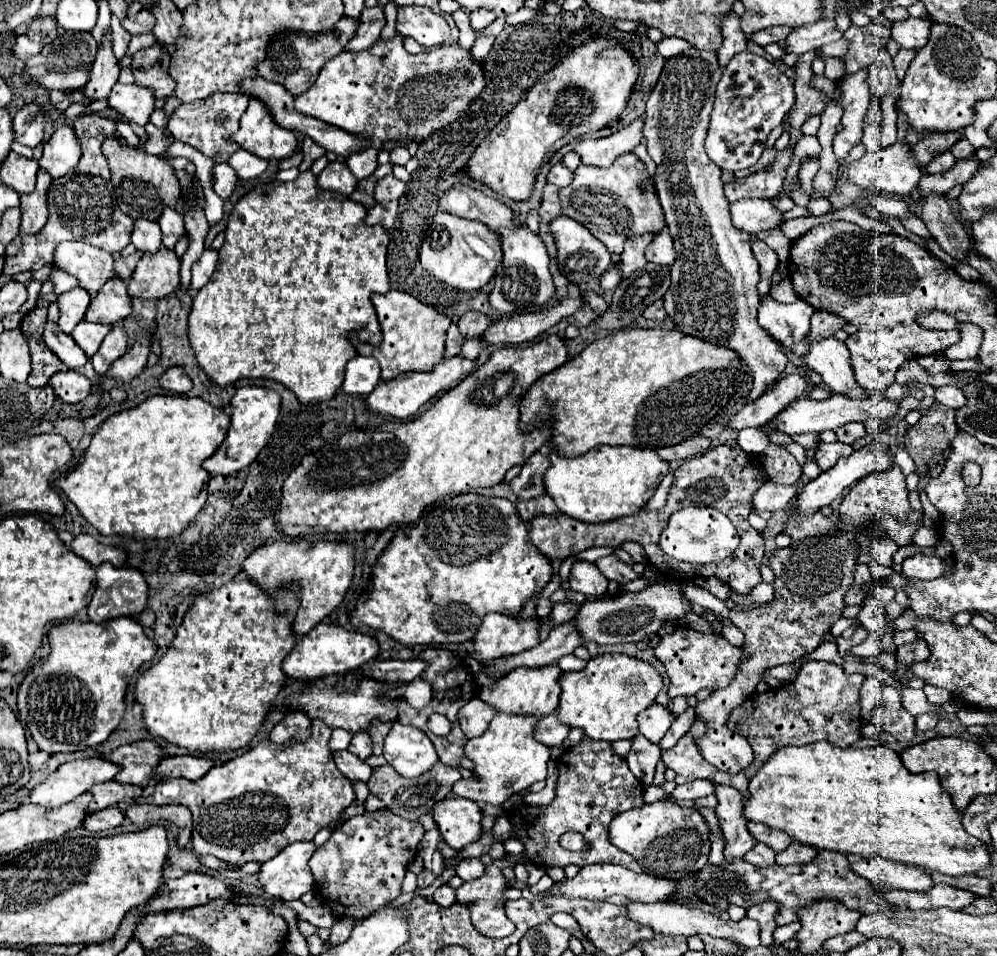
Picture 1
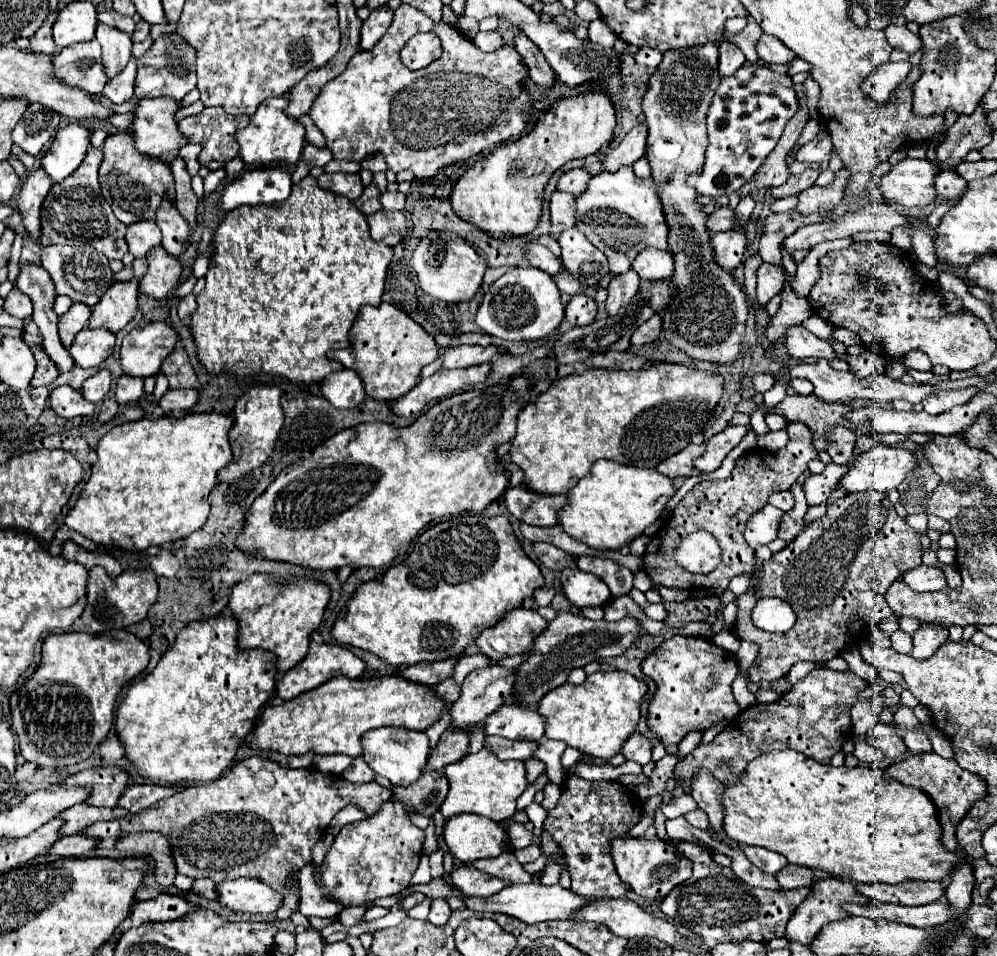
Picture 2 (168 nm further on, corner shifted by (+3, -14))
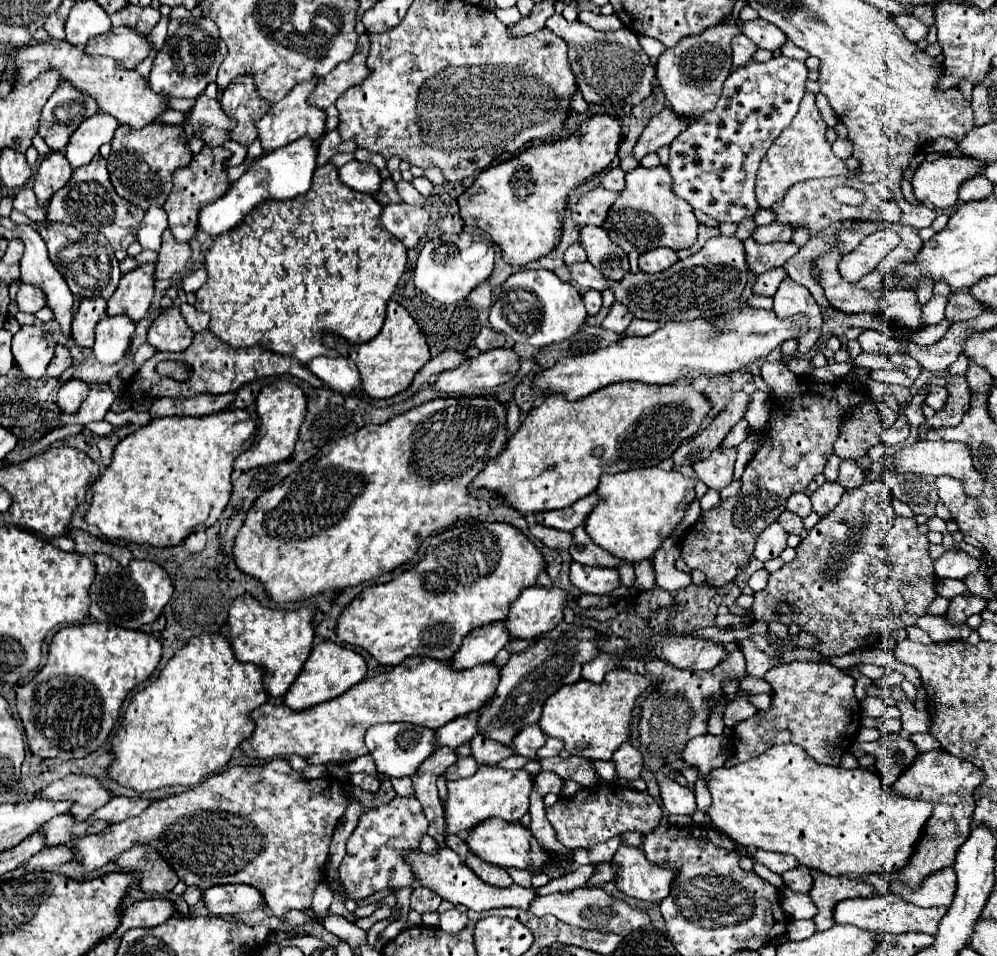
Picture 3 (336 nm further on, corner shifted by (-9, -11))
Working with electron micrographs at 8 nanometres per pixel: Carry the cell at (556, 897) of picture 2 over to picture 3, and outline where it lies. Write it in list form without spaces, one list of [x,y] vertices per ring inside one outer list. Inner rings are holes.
[[[443,846],[435,856],[423,854],[423,852],[413,852],[407,856],[413,864],[413,870],[417,872],[417,880],[431,888],[433,892],[437,892],[441,898],[453,902],[453,904],[463,904],[469,910],[493,910],[493,908],[521,908],[521,910],[529,910],[529,904],[539,896],[535,888],[523,888],[519,884],[511,884],[509,888],[493,888],[489,884],[483,884],[481,880],[477,880],[477,876],[461,862],[461,858],[449,850],[447,846]]]

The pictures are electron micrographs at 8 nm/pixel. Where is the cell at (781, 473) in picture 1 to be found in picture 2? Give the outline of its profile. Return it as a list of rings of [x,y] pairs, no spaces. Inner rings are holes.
[[[779,491],[779,493],[773,493],[773,495],[769,497],[769,505],[773,505],[773,507],[781,509],[783,513],[787,513],[787,511],[793,509],[795,499],[793,499],[791,491]]]

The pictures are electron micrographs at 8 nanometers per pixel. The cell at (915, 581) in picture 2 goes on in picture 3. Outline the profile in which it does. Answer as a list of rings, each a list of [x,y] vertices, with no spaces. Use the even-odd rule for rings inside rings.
[[[959,550],[959,552],[945,552],[941,558],[935,560],[935,576],[945,580],[945,578],[953,578],[953,580],[963,580],[967,574],[979,570],[979,560],[969,556],[967,552]]]

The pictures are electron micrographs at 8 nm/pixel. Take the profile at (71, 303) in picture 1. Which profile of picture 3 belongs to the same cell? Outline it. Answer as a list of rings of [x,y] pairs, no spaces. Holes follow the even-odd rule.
[[[83,298],[81,304],[79,304],[79,310],[77,314],[73,316],[73,340],[77,342],[77,346],[83,346],[83,348],[91,348],[93,346],[93,330],[95,330],[95,324],[105,318],[105,300],[103,298]]]

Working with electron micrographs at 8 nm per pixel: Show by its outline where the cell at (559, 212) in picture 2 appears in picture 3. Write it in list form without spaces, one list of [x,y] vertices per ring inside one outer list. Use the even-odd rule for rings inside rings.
[[[603,188],[589,190],[587,194],[583,194],[577,200],[577,204],[571,206],[573,222],[577,226],[585,226],[585,224],[601,226],[607,210],[615,202],[615,198],[617,198],[617,192],[609,192],[609,190],[603,190]]]

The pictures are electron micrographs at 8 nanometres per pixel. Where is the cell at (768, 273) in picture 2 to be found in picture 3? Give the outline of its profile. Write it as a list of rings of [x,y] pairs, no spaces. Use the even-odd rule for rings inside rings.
[[[771,268],[769,272],[763,272],[757,276],[753,292],[761,294],[761,296],[773,296],[773,292],[777,292],[781,280],[787,278],[785,268]]]

